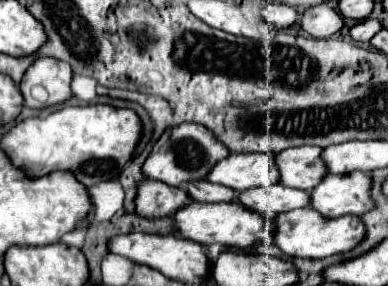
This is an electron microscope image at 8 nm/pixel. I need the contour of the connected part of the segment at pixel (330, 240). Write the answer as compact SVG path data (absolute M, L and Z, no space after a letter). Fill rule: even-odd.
M298 208L286 214L274 216L274 230L270 242L274 242L288 256L300 258L326 258L332 254L340 254L356 246L364 238L364 224L358 216L342 216L342 218L324 218L312 208Z

